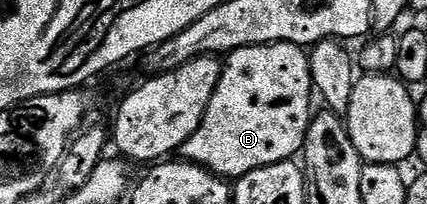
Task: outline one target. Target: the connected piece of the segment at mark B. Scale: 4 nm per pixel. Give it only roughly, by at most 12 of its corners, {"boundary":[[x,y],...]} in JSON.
{"boundary":[[295,43],[230,52],[182,158],[228,181],[294,160],[313,118]]}

